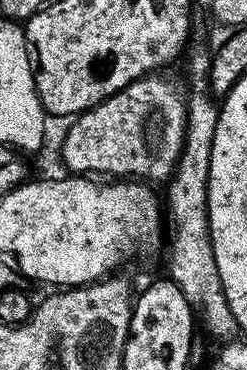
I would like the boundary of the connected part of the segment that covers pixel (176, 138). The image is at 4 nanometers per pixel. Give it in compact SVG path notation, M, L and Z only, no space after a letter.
M151 74L133 80L71 124L62 144L62 160L71 173L86 174L91 168L103 172L106 178L166 182L174 175L186 137L186 101L177 86L169 84L162 74Z

